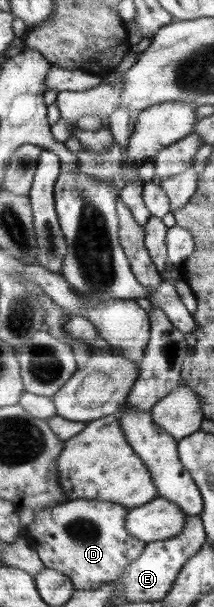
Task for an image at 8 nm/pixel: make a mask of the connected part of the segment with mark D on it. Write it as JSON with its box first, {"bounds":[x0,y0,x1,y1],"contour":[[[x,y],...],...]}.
{"bounds":[26,500,146,590],"contour":[[[68,500],[34,514],[26,537],[43,566],[68,575],[76,590],[100,588],[114,582],[146,547],[146,542],[128,534],[126,513],[128,508],[110,500]]]}

